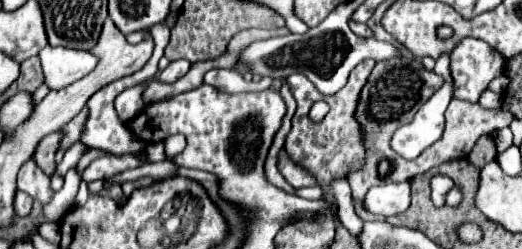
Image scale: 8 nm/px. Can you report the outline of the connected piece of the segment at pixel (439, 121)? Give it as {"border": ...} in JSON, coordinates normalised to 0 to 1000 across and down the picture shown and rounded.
{"border":[[[854,217],[835,241],[831,281],[854,313],[854,337],[797,450],[782,514],[762,514],[751,546],[751,594],[778,643],[801,635],[851,530],[851,450],[866,402],[866,313]]]}

